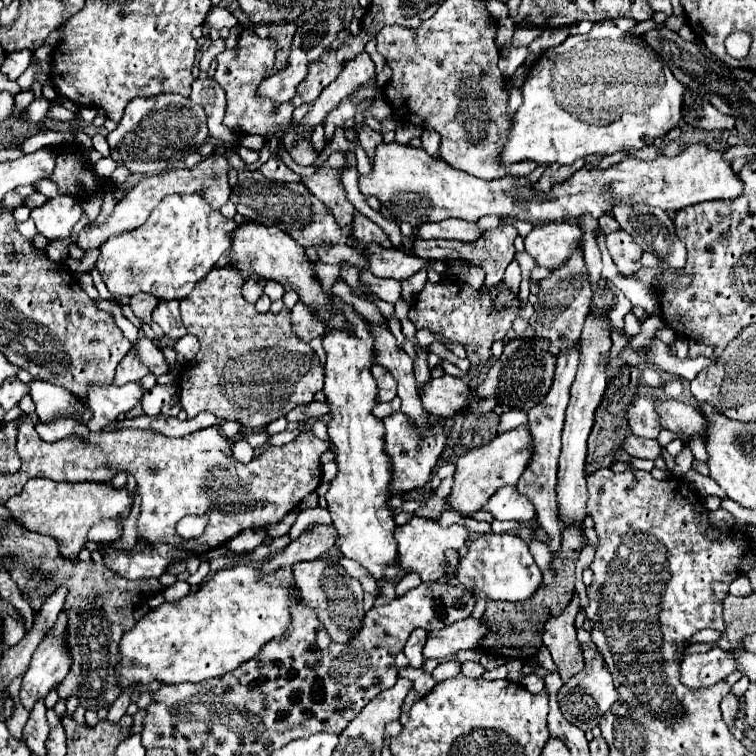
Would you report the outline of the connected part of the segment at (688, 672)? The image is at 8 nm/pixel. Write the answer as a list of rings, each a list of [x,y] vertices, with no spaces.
[[[720,647],[704,653],[688,653],[682,659],[682,683],[690,689],[710,687],[736,671],[736,657]]]

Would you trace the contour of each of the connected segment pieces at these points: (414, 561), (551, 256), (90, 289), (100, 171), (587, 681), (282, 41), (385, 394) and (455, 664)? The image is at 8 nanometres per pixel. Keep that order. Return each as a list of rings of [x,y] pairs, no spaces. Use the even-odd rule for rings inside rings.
[[[412,517],[406,525],[396,529],[394,537],[398,541],[400,567],[406,571],[418,571],[422,581],[438,581],[450,569],[446,551],[448,549],[458,551],[460,547],[464,547],[464,543],[468,539],[468,529],[464,525],[450,525],[448,529],[442,529],[438,521],[424,519],[424,517]]]
[[[538,225],[524,239],[524,245],[538,265],[560,269],[576,247],[584,247],[584,231],[580,225]]]
[[[78,273],[76,275],[76,279],[78,279],[78,283],[82,285],[82,289],[96,301],[96,297],[98,297],[98,289],[94,287],[94,283],[92,283],[92,277],[88,275],[88,273]]]
[[[110,157],[108,159],[100,159],[98,163],[94,163],[94,167],[92,167],[92,171],[98,175],[98,177],[110,177],[112,175],[112,171],[118,167],[118,163],[116,161],[112,161]]]
[[[586,647],[582,651],[582,655],[584,655],[584,669],[562,685],[562,689],[558,691],[558,705],[560,705],[562,715],[570,723],[580,727],[582,731],[588,731],[588,729],[594,729],[598,725],[602,713],[606,713],[610,709],[610,705],[620,695],[618,695],[618,691],[616,691],[616,687],[612,683],[610,671],[606,669],[606,663],[604,663],[602,655],[598,653],[598,649],[596,647]]]
[[[288,23],[288,25],[258,25],[256,27],[256,33],[260,37],[274,37],[278,41],[278,51],[276,51],[276,65],[274,69],[268,73],[276,73],[282,65],[286,65],[288,61],[288,55],[290,55],[290,41],[294,37],[294,29],[296,25],[294,23]]]
[[[376,363],[372,367],[372,375],[374,375],[374,379],[378,383],[378,389],[380,389],[378,391],[378,401],[392,401],[396,397],[396,387],[398,387],[398,383],[392,377],[392,373],[386,367]]]
[[[450,659],[450,661],[442,661],[434,671],[432,671],[432,677],[436,681],[444,681],[444,679],[450,679],[450,677],[456,677],[460,675],[460,661],[456,659]]]

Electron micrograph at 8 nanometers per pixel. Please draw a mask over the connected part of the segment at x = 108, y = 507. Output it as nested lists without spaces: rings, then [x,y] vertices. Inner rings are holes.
[[[34,477],[24,485],[22,493],[6,501],[6,507],[10,509],[12,517],[18,517],[18,521],[22,521],[26,529],[54,537],[64,557],[76,557],[88,541],[88,531],[96,523],[104,519],[116,519],[124,523],[128,519],[132,507],[132,495],[126,489],[126,485],[116,489],[110,483],[96,483],[96,481],[56,483],[48,481],[46,477]]]

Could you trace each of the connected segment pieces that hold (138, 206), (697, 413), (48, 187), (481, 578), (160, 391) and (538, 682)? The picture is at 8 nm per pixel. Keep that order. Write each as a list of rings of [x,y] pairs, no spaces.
[[[210,155],[192,169],[172,169],[172,171],[162,171],[160,175],[144,177],[138,185],[132,187],[132,191],[128,191],[128,195],[122,201],[118,201],[118,205],[114,207],[114,211],[112,211],[112,215],[106,223],[80,231],[78,245],[82,249],[100,247],[112,235],[122,235],[126,231],[132,231],[132,229],[140,227],[150,217],[154,207],[170,193],[200,193],[212,209],[220,209],[228,201],[228,195],[230,195],[228,167],[230,165],[228,165],[228,159],[224,155]]]
[[[666,399],[662,401],[662,427],[678,435],[688,435],[688,443],[690,443],[696,433],[706,437],[708,421],[700,409],[690,407],[682,401]]]
[[[50,179],[38,181],[38,183],[34,183],[34,187],[36,187],[36,191],[44,193],[46,197],[56,197],[58,195],[58,185],[54,181],[50,181]]]
[[[486,533],[470,543],[464,559],[456,569],[456,577],[450,583],[462,583],[476,595],[476,599],[524,601],[532,597],[534,591],[538,591],[538,587],[542,585],[542,573],[534,563],[526,541],[512,533]]]
[[[154,385],[144,397],[142,397],[142,407],[146,415],[158,415],[162,405],[174,401],[178,397],[176,387],[170,385]]]
[[[530,673],[530,675],[526,675],[526,677],[522,679],[522,685],[524,685],[530,693],[540,693],[540,691],[544,689],[544,679],[538,677],[538,675],[534,675],[534,673]]]

